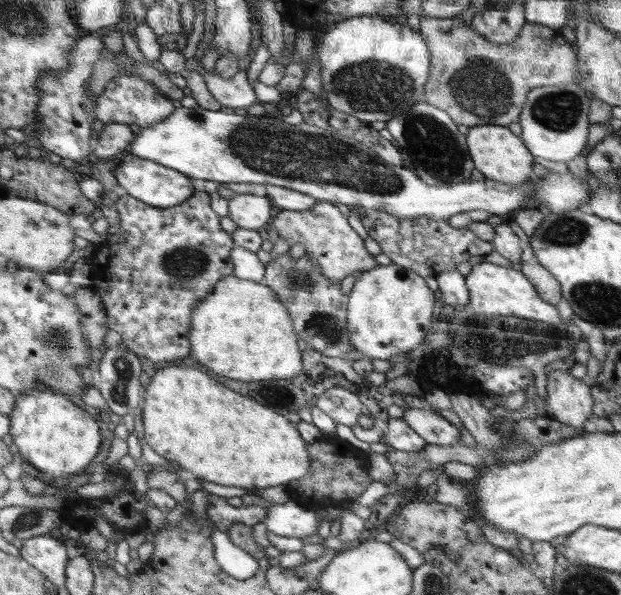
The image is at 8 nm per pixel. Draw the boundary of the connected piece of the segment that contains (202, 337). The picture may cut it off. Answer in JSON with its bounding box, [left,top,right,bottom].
[190,275,304,381]

